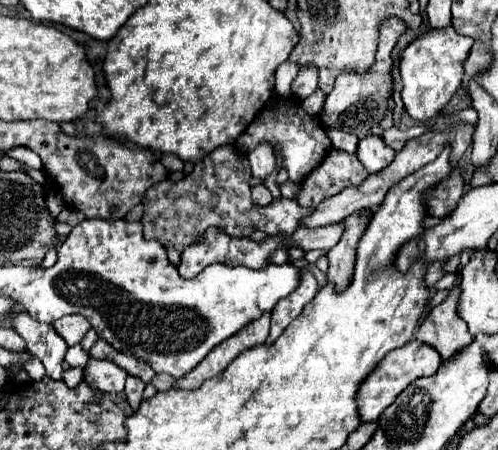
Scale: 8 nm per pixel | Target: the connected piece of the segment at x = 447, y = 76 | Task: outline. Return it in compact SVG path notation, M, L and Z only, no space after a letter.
M447 26L441 30L429 30L429 34L411 42L405 48L401 60L401 100L411 118L425 122L437 116L443 110L443 106L451 102L453 94L463 82L463 62L469 54L471 44L473 38L461 36L453 30L453 26Z

